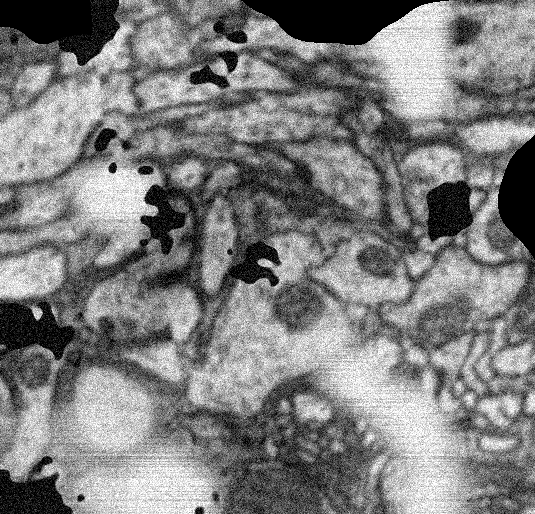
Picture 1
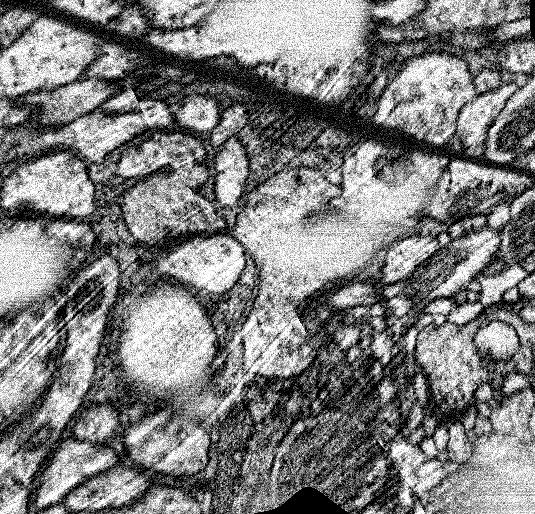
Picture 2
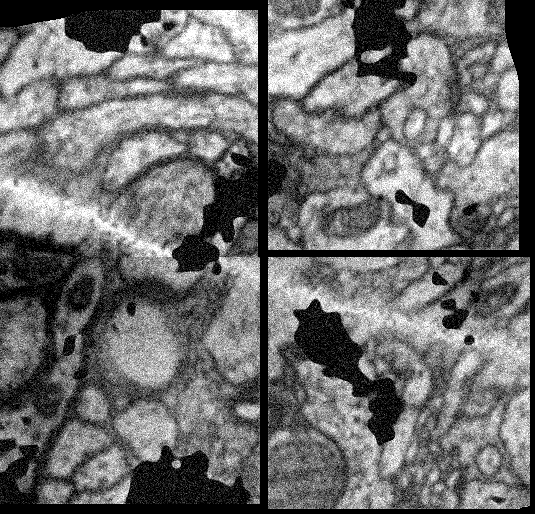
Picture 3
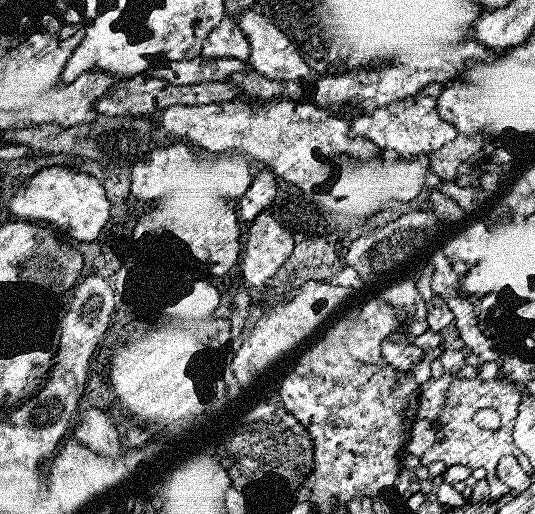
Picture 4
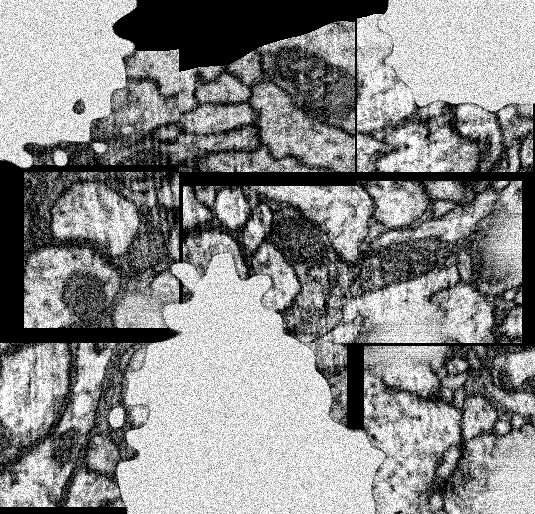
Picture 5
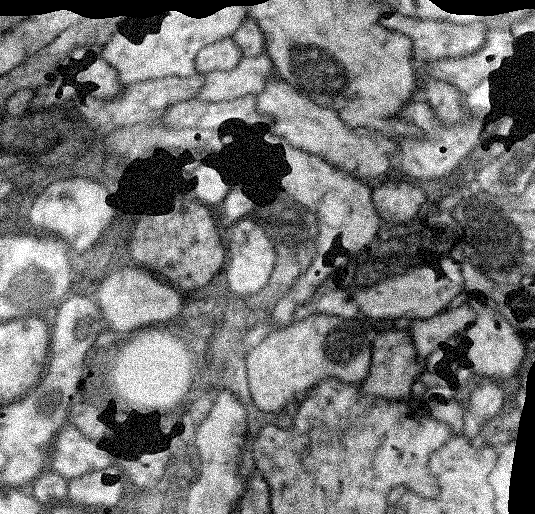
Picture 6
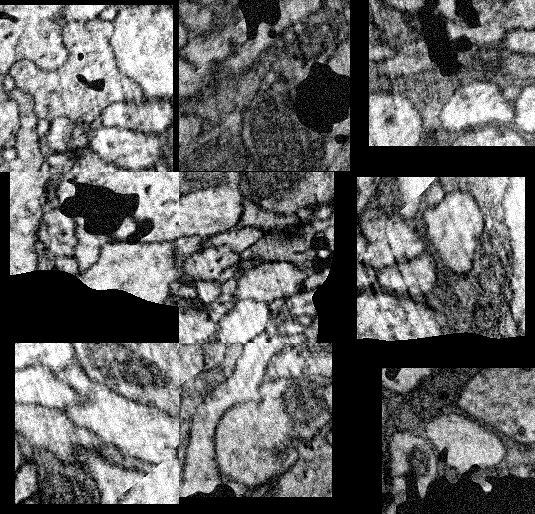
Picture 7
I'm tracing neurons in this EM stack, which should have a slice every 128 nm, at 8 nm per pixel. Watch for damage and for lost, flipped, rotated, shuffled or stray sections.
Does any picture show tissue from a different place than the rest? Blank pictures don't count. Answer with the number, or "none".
none

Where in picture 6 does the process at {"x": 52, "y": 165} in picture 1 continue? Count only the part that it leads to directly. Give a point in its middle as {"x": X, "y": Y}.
{"x": 164, "y": 36}

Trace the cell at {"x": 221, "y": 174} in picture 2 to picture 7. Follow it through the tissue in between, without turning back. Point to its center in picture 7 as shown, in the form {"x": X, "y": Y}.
{"x": 183, "y": 360}

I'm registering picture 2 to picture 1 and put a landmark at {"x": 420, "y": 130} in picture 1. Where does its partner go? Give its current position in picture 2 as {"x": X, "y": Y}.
{"x": 401, "y": 59}

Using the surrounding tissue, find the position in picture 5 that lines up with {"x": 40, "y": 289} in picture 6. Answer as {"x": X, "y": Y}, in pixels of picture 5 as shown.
{"x": 91, "y": 284}

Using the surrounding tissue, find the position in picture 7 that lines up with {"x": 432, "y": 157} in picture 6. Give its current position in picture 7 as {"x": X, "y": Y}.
{"x": 218, "y": 65}

